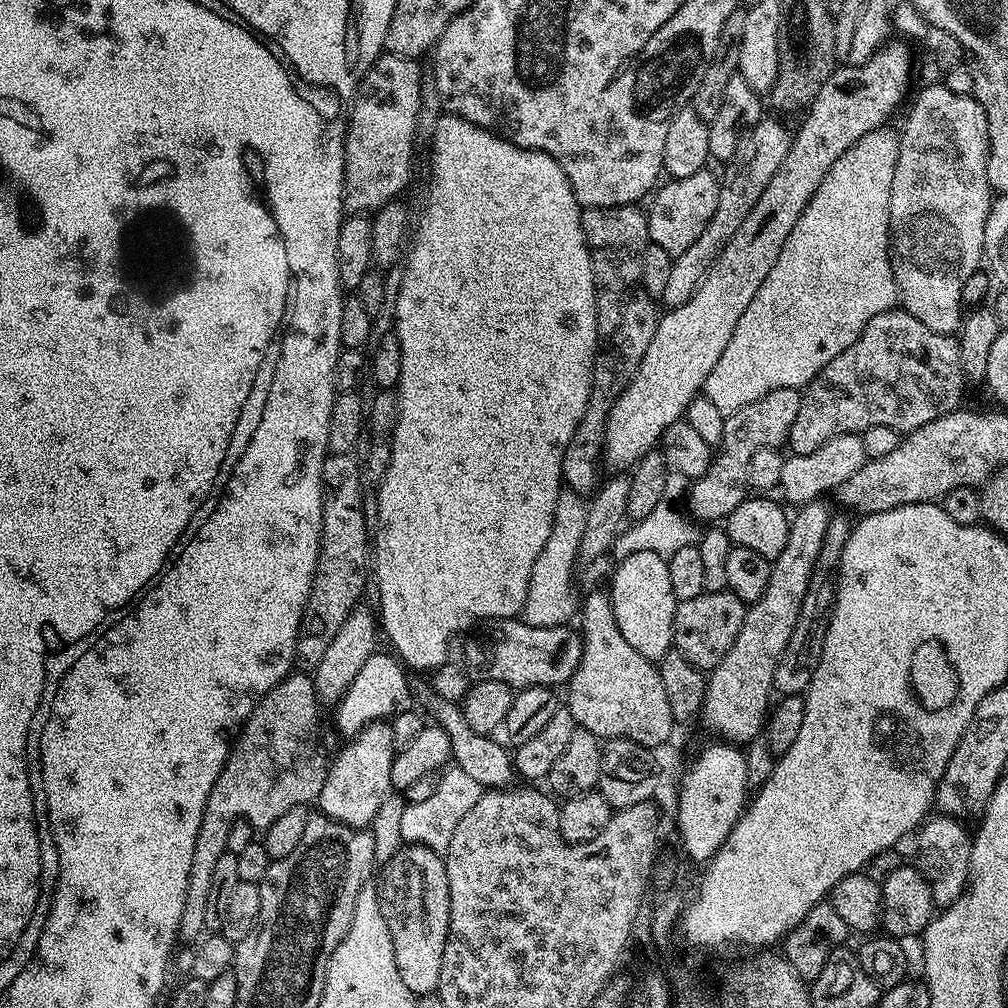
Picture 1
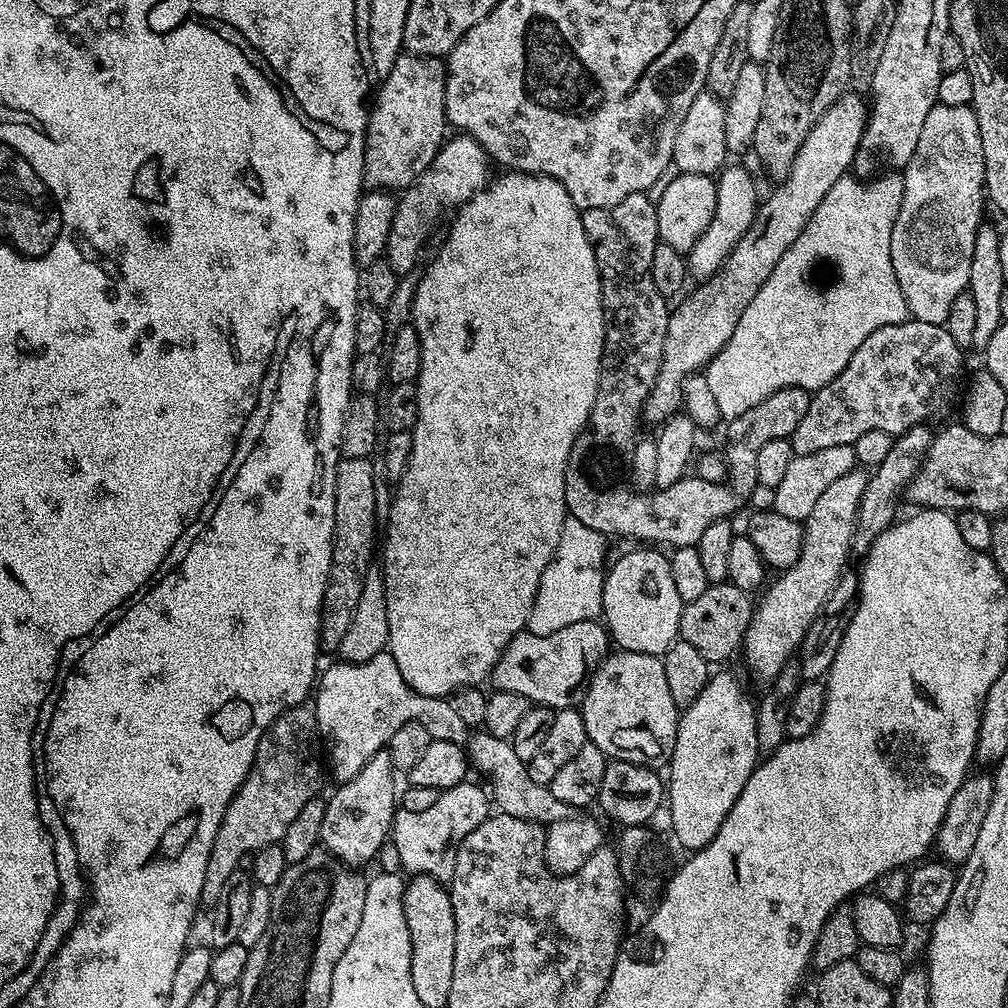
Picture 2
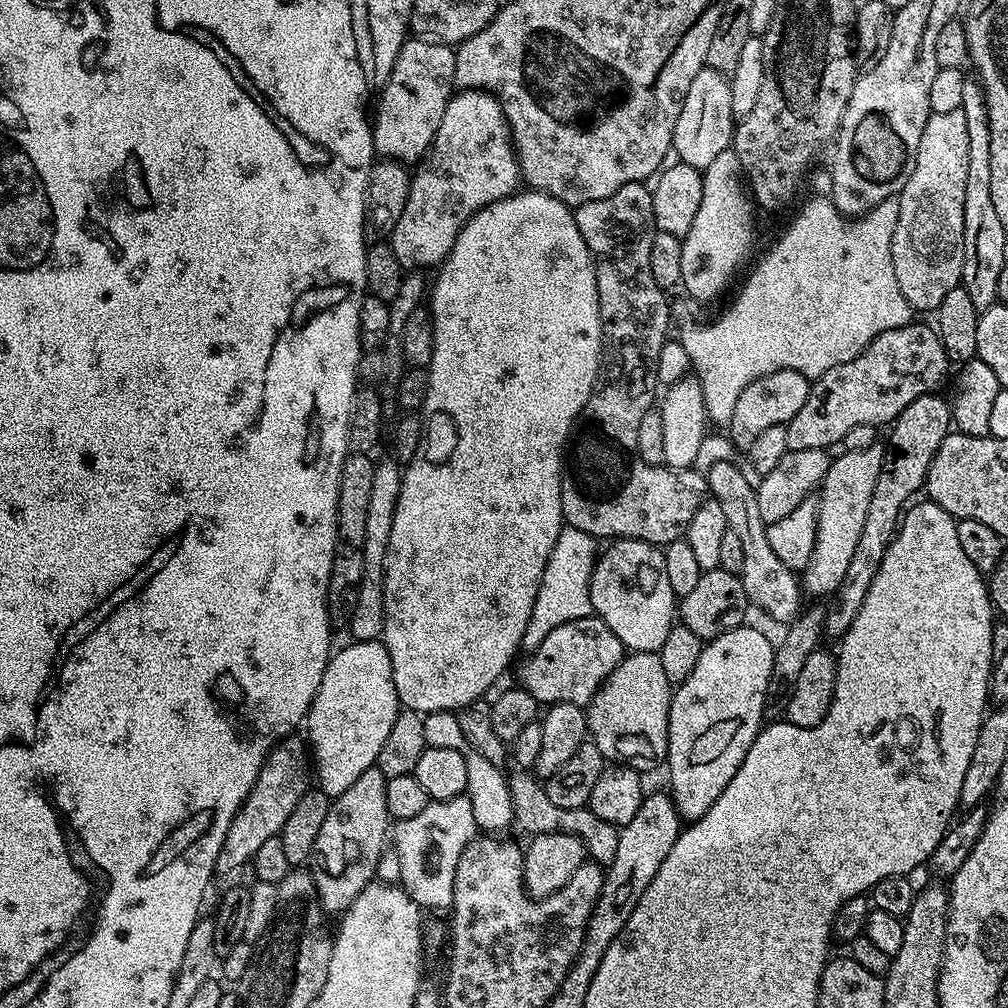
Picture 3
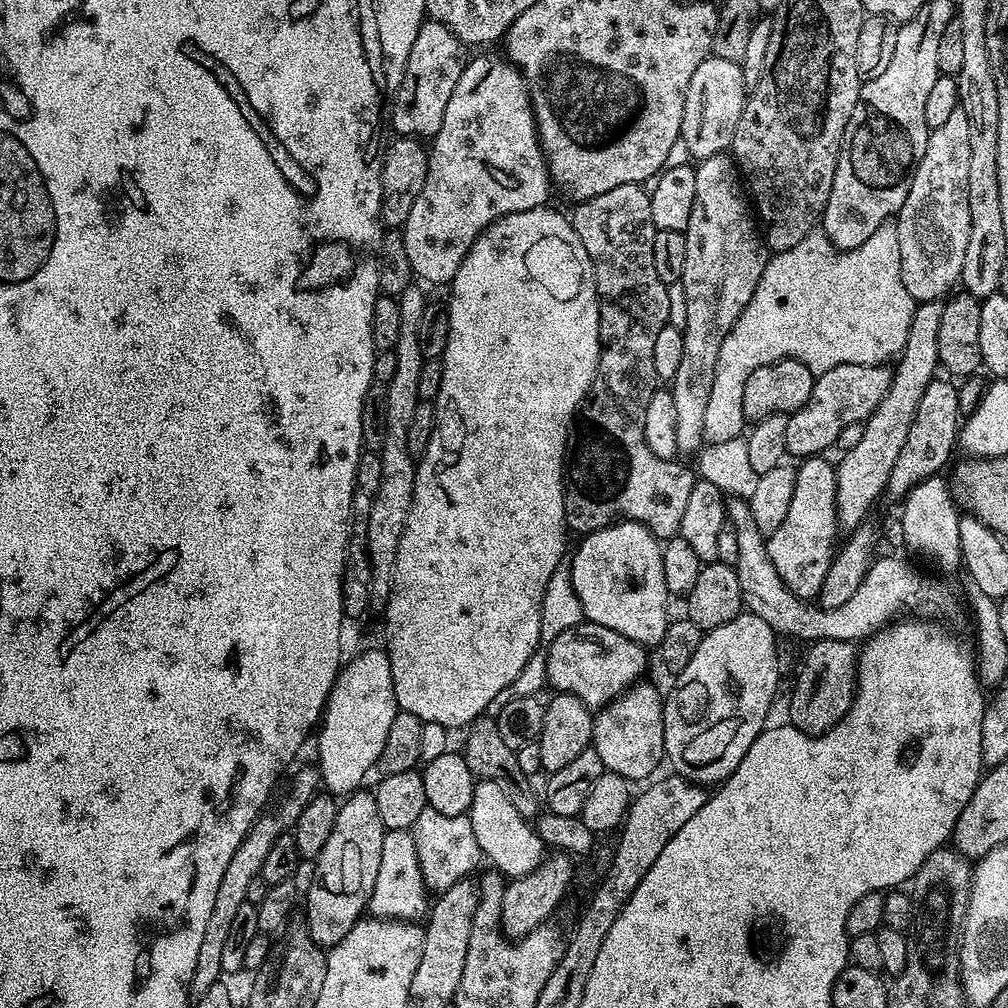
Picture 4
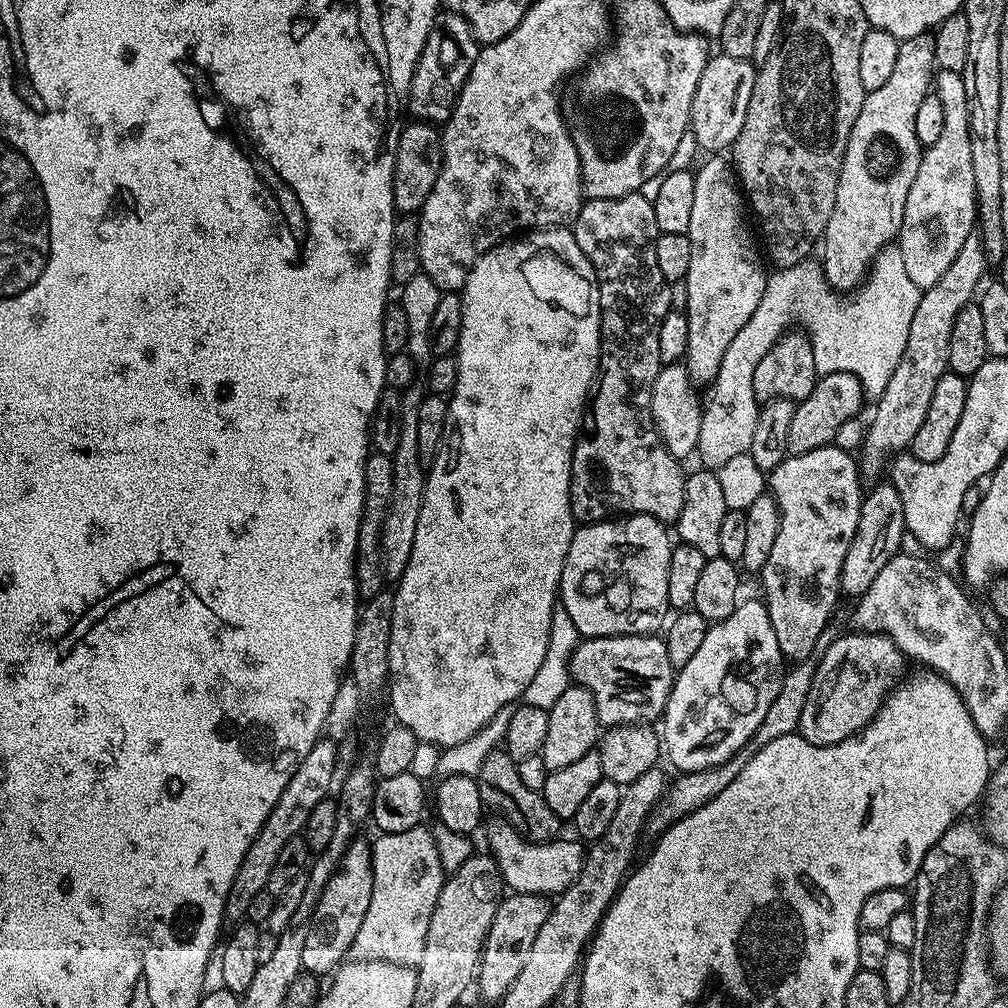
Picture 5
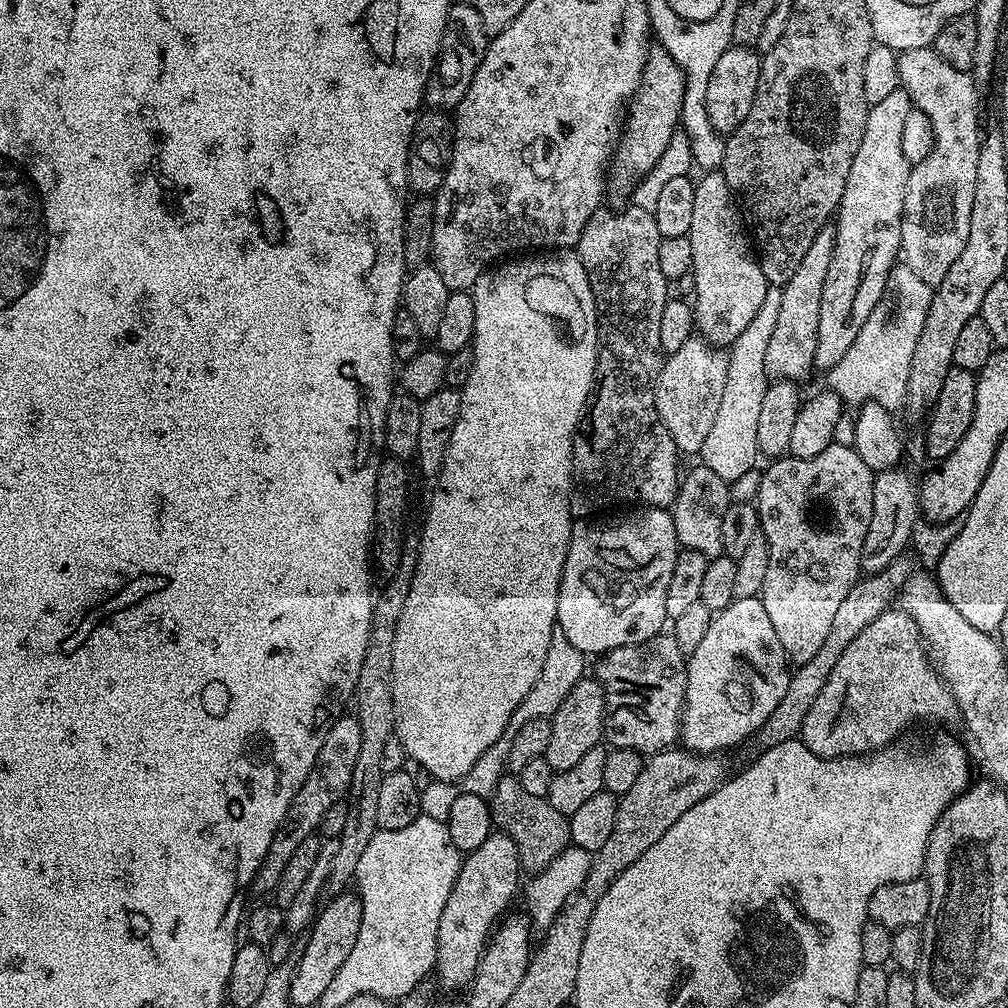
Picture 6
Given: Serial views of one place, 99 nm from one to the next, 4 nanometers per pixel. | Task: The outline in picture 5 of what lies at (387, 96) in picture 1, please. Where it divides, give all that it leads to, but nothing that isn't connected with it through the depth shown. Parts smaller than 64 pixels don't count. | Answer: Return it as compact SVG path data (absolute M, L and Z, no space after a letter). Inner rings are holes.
M441 10L426 38L426 46L418 58L418 66L412 75L406 101L407 111L412 111L417 121L443 126L447 124L460 96L462 86L480 54L481 45L470 26L456 12Z

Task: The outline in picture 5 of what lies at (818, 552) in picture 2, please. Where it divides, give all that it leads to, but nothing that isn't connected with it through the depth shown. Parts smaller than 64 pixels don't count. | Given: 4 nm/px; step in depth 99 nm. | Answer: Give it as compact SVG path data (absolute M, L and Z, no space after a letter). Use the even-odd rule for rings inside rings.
M973 234L962 242L962 250L958 250L958 258L950 262L946 274L942 274L934 286L921 291L918 310L914 310L914 319L910 322L906 350L902 350L902 359L898 361L894 374L890 374L886 390L882 390L875 401L872 421L868 420L866 424L862 445L864 457L861 455L858 460L858 467L865 477L878 475L880 467L883 464L885 467L891 457L911 449L914 434L918 434L918 429L922 427L926 410L930 410L930 398L934 398L938 378L949 371L950 333L954 330L954 318L962 306L973 303L978 292L976 283L983 278L988 267L990 261L984 253L984 241Z

